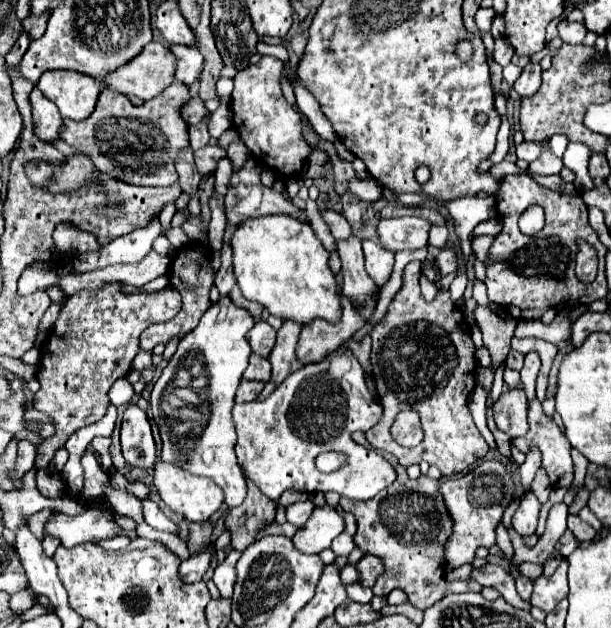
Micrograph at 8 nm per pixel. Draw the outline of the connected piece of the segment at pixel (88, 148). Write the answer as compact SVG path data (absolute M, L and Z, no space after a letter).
M174 81L158 97L136 107L126 95L104 87L94 113L84 121L70 119L68 123L64 123L60 129L60 139L74 147L78 153L86 155L98 171L108 173L118 181L130 185L166 187L178 179L174 169L176 151L188 145L188 125L180 117L180 107L186 97L188 87Z

